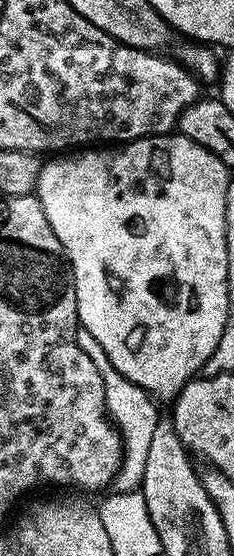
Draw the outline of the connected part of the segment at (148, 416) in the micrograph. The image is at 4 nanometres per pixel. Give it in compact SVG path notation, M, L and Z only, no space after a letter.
M106 367L102 369L104 395L106 396L106 416L122 434L122 466L114 474L113 488L119 493L133 493L144 479L144 463L148 463L148 451L152 447L154 425L154 405L149 393L145 393L136 383L124 379L120 371Z

